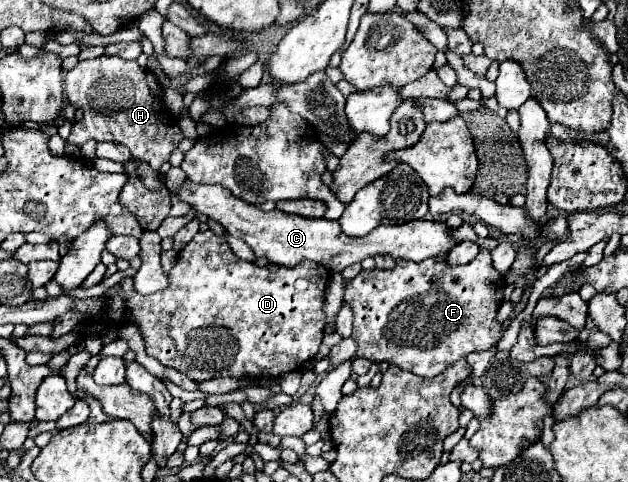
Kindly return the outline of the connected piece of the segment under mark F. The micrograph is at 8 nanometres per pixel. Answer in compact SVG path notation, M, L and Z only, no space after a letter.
M480 250L478 256L470 264L464 264L464 266L446 266L446 258L428 258L428 260L420 262L420 264L414 264L414 262L396 262L396 266L392 270L380 270L380 268L362 270L356 278L352 278L352 280L346 282L346 292L344 292L344 300L352 306L352 314L354 314L354 332L352 332L352 338L358 344L358 350L356 350L354 358L366 358L370 362L388 362L388 364L394 364L394 366L398 366L402 370L408 370L408 372L416 374L416 376L434 378L434 376L442 374L442 370L446 370L458 358L464 358L470 352L488 350L490 346L494 346L502 338L502 324L496 322L496 312L498 312L500 304L502 304L502 292L504 292L504 276L498 270L494 270L488 250Z

